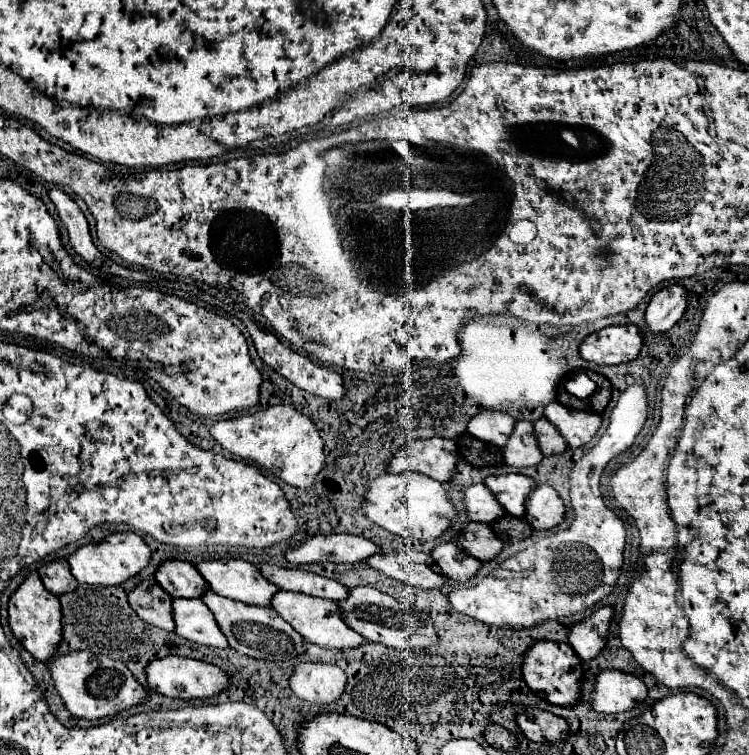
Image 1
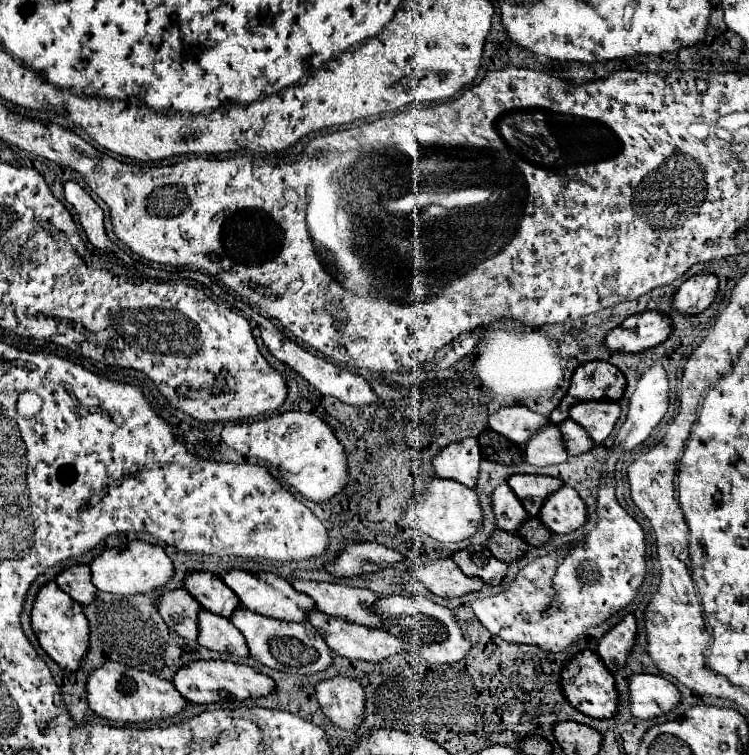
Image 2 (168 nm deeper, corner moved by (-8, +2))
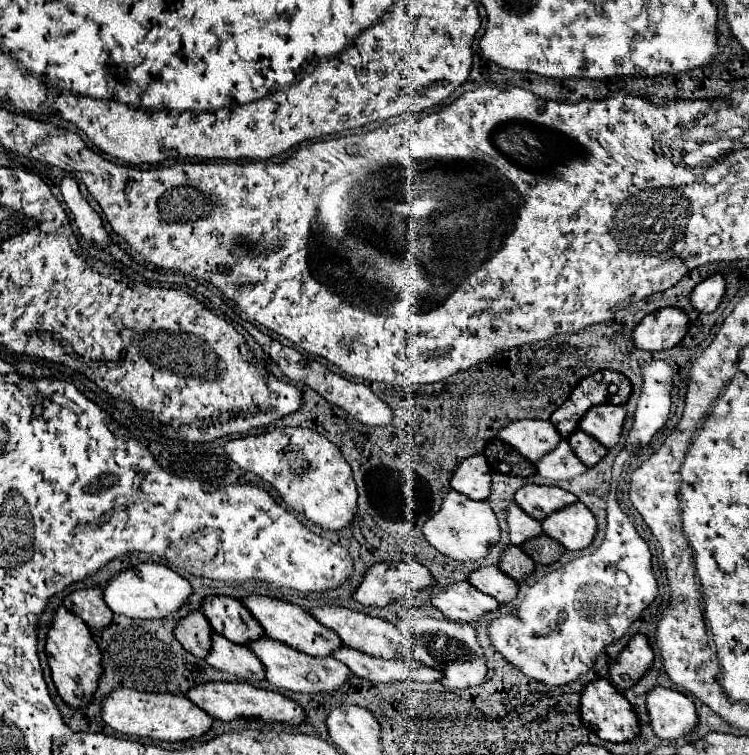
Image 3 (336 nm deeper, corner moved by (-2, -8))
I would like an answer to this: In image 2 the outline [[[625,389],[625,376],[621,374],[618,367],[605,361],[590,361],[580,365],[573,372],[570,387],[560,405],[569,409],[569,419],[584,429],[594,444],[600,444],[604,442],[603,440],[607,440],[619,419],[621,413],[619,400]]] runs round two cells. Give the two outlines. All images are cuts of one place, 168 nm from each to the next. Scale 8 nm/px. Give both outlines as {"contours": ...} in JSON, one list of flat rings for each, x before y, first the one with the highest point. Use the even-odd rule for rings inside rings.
{"contours":[[[590,361,573,372,570,387,560,405,570,409,584,401,619,402,625,389,625,376,618,367,605,361]],[[584,401,572,405,569,419,589,434,594,444,607,440,619,419,621,408,619,402]]]}

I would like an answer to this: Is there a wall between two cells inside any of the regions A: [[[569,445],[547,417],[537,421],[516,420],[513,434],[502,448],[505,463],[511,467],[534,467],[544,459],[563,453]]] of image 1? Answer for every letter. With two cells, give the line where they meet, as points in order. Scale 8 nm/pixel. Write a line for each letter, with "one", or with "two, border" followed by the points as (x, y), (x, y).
A: two, border (534, 422), (534, 435), (543, 456)

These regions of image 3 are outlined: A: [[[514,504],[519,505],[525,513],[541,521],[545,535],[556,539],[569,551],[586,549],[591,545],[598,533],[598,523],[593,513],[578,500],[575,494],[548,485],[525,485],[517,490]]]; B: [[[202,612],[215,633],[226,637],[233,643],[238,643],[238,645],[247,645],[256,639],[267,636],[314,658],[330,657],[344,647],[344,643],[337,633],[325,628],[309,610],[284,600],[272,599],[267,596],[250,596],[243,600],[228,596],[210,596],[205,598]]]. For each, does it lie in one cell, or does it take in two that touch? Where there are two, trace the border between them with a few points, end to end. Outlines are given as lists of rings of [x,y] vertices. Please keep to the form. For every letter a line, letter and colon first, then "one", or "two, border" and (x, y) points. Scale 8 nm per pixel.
A: two, border (578, 500), (551, 512), (541, 521)
B: two, border (242, 600), (242, 604), (258, 622), (266, 635)

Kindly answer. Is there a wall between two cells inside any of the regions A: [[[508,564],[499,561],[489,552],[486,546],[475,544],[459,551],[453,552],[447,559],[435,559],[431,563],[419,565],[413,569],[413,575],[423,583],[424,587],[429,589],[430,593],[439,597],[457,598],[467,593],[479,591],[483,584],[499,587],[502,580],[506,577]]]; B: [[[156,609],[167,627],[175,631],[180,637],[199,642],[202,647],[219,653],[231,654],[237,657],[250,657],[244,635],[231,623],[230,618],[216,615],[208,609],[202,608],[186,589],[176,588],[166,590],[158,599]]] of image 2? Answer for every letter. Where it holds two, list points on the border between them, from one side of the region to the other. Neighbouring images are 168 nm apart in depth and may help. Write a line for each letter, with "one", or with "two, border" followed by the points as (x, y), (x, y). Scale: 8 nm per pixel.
A: two, border (450, 557), (460, 570), (467, 575), (476, 576), (484, 582)
B: two, border (202, 608), (197, 613), (197, 639)

